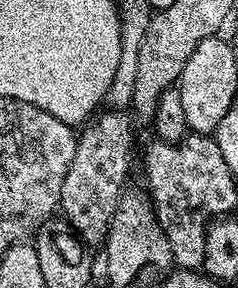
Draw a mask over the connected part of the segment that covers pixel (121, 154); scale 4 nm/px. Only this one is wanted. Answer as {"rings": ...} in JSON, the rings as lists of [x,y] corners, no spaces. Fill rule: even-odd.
{"rings":[[[105,110],[80,129],[71,170],[67,170],[63,178],[60,215],[69,221],[74,232],[86,242],[101,242],[108,236],[117,201],[126,187],[125,179],[133,164],[133,124],[125,115],[121,110]]]}

